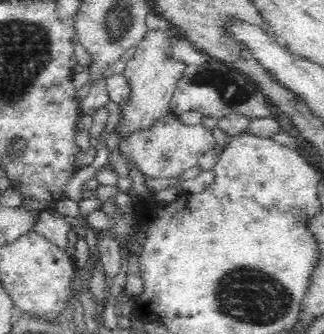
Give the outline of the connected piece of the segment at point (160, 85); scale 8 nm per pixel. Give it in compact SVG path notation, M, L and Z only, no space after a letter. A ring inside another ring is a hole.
M168 25L161 28L148 31L145 37L137 44L130 56L130 60L125 64L124 75L130 83L130 98L120 104L122 116L118 124L121 124L117 134L119 134L119 142L124 140L126 136L132 136L132 132L138 130L148 130L156 120L160 120L161 116L169 113L169 104L176 84L187 64L182 63L178 59L170 57L170 53L166 51L166 46L170 40L177 40L178 34L174 34Z

